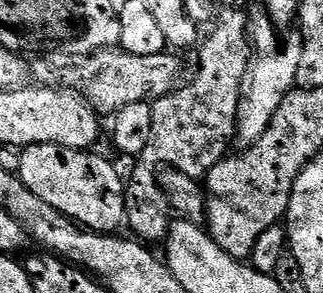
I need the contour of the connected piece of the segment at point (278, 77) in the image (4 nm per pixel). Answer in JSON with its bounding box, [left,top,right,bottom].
[236,17,301,144]

